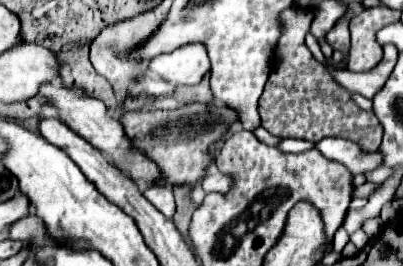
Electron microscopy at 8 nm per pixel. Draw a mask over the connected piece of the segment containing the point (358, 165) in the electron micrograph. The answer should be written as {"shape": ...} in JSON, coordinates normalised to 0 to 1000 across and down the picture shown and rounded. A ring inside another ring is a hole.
{"shape":[[[816,511],[816,519],[792,526],[782,541],[782,556],[801,586],[811,586],[816,602],[846,609],[876,654],[901,654],[911,639],[931,639],[950,609],[945,571],[926,571],[926,579],[896,571],[886,541],[876,541],[871,526],[856,526],[856,519],[821,519]]]}

